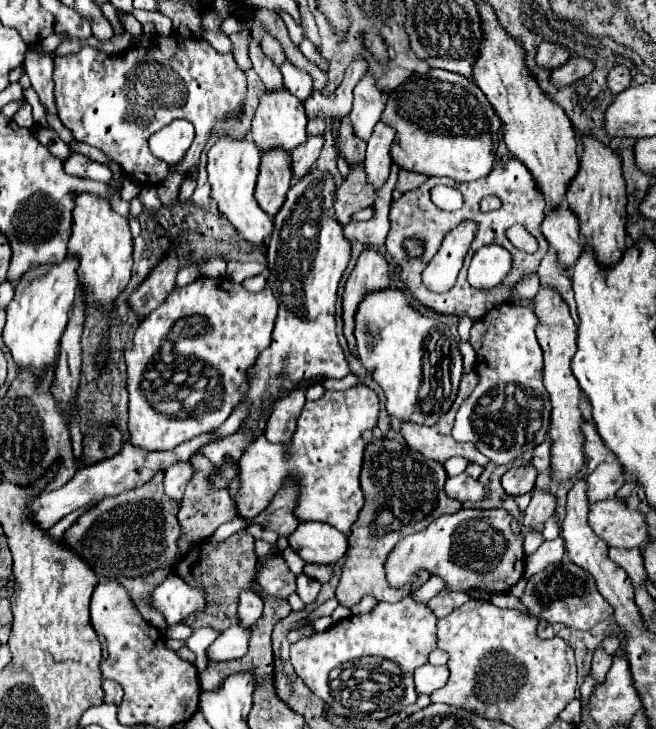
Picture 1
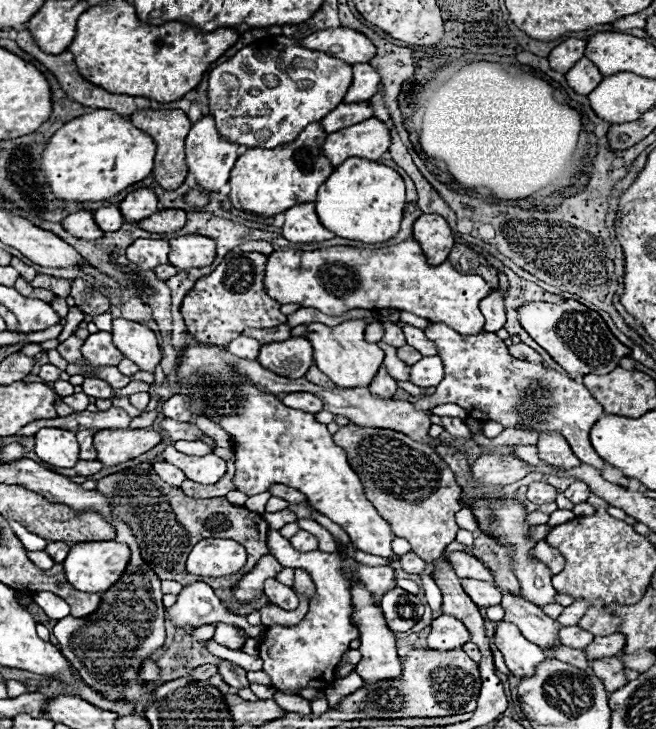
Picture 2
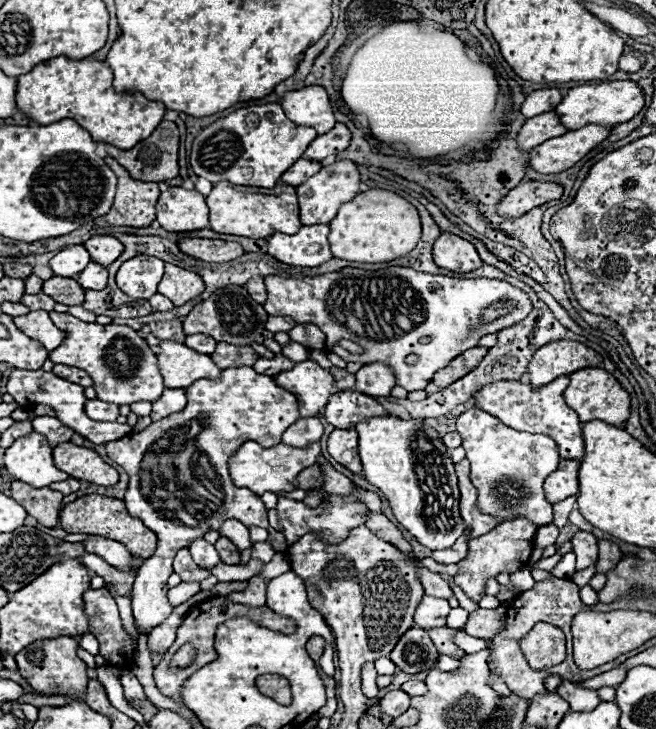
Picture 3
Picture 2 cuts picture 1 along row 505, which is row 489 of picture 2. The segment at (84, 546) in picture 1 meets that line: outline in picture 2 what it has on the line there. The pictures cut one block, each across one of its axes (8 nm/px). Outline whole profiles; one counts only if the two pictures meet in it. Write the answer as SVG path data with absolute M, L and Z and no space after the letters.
M140 462L132 468L120 470L116 474L110 474L102 480L98 480L98 490L106 494L112 500L112 512L120 520L126 520L132 528L132 534L136 536L136 542L140 544L144 560L150 564L150 568L156 572L160 580L176 580L180 584L190 584L196 580L202 580L202 576L192 576L186 572L186 558L194 544L204 540L204 536L228 536L248 550L248 562L246 566L228 578L204 578L206 584L212 586L216 596L226 604L226 608L234 610L240 616L248 616L250 612L256 612L264 606L270 606L270 600L256 600L258 604L244 604L238 602L232 594L232 588L236 582L240 582L240 576L250 572L250 568L256 566L256 562L268 554L266 546L266 534L268 524L266 520L246 508L232 506L226 498L212 498L212 500L192 500L190 496L184 496L180 488L168 486L160 480L160 476L152 470L150 462Z

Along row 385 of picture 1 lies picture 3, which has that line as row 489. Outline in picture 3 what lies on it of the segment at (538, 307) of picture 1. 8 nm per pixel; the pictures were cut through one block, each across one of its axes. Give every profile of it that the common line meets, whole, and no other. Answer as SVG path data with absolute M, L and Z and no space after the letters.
M560 460L558 470L544 482L544 494L550 504L562 502L578 492L578 468L580 460Z

